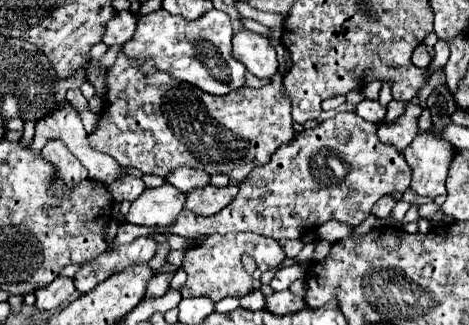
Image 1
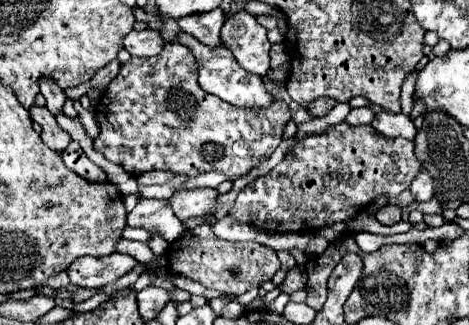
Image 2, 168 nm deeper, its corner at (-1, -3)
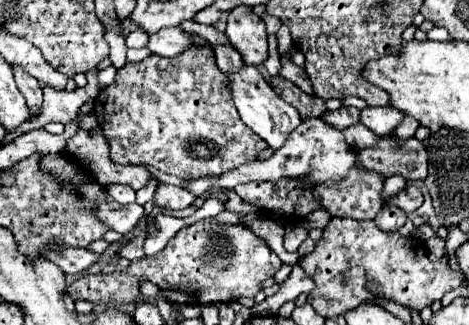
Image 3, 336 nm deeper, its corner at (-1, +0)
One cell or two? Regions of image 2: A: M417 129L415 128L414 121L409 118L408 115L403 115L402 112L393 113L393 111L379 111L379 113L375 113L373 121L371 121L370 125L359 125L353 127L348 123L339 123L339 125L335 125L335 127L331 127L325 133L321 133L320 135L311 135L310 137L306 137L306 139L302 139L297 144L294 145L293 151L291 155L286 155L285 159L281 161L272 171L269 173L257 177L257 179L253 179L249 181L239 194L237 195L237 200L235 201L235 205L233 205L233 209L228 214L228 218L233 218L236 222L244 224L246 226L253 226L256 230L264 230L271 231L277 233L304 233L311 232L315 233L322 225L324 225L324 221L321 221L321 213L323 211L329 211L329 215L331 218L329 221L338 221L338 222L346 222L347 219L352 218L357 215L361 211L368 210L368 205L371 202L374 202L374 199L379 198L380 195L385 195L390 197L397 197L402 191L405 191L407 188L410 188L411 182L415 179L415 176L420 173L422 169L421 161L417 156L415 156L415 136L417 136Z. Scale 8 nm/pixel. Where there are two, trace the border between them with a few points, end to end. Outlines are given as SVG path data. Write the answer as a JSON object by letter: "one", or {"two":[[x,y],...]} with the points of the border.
{"A":{"two":[[370,126],[389,137],[403,136],[413,140]]}}

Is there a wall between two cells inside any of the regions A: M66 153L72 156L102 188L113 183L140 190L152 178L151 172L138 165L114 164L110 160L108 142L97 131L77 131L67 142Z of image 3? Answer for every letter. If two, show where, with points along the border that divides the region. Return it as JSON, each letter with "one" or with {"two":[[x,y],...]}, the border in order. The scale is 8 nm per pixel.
{"A":"one"}

